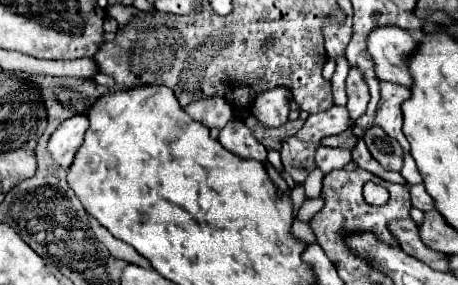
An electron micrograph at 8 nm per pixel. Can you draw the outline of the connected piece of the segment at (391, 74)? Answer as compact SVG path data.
M377 26L367 36L367 52L373 58L379 80L411 86L411 74L405 56L415 48L415 40L407 30L397 26Z

